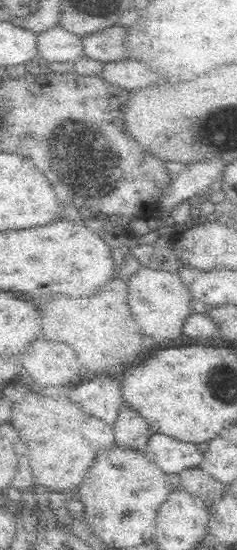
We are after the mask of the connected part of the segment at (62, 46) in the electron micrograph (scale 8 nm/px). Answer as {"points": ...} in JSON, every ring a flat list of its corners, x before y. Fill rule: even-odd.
{"points":[[58,27,39,32,39,51,48,60,73,63,84,58,85,46,83,37]]}

